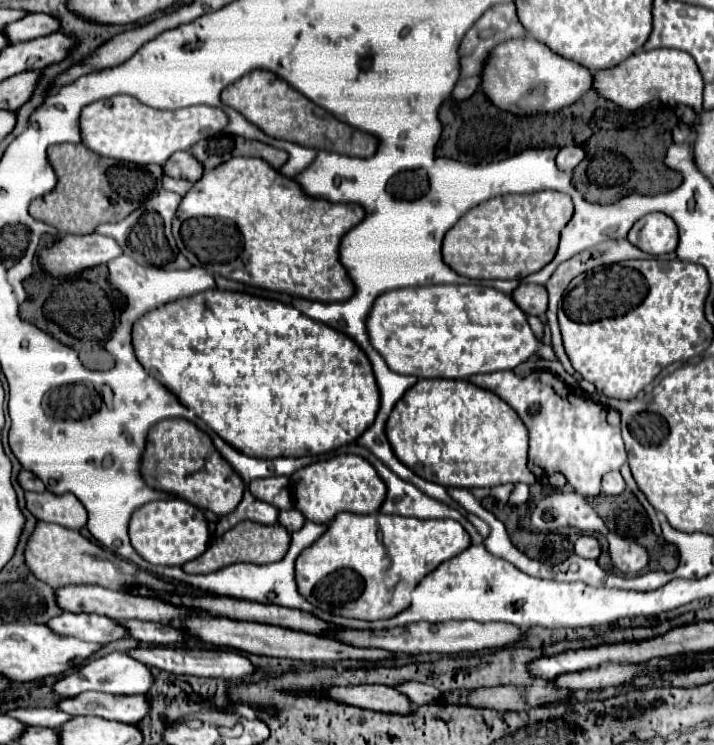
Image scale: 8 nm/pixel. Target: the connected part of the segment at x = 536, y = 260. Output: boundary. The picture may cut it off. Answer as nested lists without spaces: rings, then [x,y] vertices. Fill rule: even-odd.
[[[561,191],[493,197],[467,211],[443,239],[443,261],[471,279],[517,279],[543,269],[557,253],[559,233],[573,215],[573,201]]]

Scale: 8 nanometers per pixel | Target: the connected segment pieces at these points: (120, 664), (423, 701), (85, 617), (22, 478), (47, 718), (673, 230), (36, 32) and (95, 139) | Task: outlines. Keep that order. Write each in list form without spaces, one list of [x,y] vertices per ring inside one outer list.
[[[111,653],[111,655],[105,655],[101,659],[91,661],[83,669],[63,677],[55,685],[55,691],[63,697],[75,697],[75,695],[79,695],[83,691],[91,691],[91,689],[105,691],[105,693],[147,693],[153,683],[155,683],[155,677],[145,663],[129,657],[127,653]]]
[[[409,681],[397,687],[401,693],[405,693],[411,703],[415,705],[433,705],[433,699],[441,699],[441,691],[431,687],[431,685],[423,685],[417,681]]]
[[[63,613],[49,623],[51,631],[57,631],[59,635],[65,637],[75,637],[81,641],[93,641],[107,645],[111,641],[119,641],[129,635],[129,631],[117,623],[115,619],[103,617],[103,615],[93,615],[93,613]]]
[[[25,469],[19,473],[19,485],[25,491],[37,491],[37,493],[43,493],[45,491],[45,485],[41,483],[41,479],[37,479],[31,471],[25,471]]]
[[[35,707],[35,709],[15,709],[9,711],[9,715],[17,717],[25,725],[39,725],[39,727],[51,727],[57,729],[65,721],[69,721],[73,715],[63,713],[57,707]]]
[[[657,211],[645,215],[631,227],[629,241],[649,255],[663,255],[675,251],[679,243],[679,229],[669,215]]]
[[[29,13],[27,17],[7,25],[3,31],[9,37],[9,43],[19,43],[19,41],[29,41],[35,37],[43,37],[49,33],[59,31],[57,19],[51,19],[51,15],[33,15]]]
[[[117,95],[95,101],[81,111],[83,145],[91,151],[131,163],[159,163],[163,165],[173,153],[191,149],[197,141],[217,135],[229,123],[219,107],[193,105],[177,111],[159,111],[143,105],[131,95]]]

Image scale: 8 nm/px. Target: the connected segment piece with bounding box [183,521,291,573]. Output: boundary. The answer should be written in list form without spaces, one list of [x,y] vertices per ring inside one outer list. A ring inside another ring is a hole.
[[[241,521],[237,523],[237,527],[229,529],[223,537],[213,539],[207,547],[207,551],[185,563],[183,569],[189,571],[217,571],[225,565],[233,565],[233,563],[273,563],[273,561],[281,561],[289,549],[291,543],[291,535],[289,531],[285,531],[285,527],[281,527],[279,523],[275,525],[261,525],[261,523],[253,523],[253,521]]]

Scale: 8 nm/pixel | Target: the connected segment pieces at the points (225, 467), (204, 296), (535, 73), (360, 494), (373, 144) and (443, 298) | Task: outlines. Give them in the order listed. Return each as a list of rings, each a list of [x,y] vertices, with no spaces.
[[[163,419],[149,431],[141,473],[153,489],[173,493],[201,509],[213,511],[215,515],[229,515],[229,511],[235,511],[245,491],[245,481],[213,447],[209,435],[187,419]]]
[[[207,289],[203,293],[197,293],[193,297],[185,297],[179,301],[171,301],[167,305],[161,305],[149,313],[145,313],[135,325],[133,325],[133,347],[139,363],[143,367],[149,367],[155,375],[161,377],[161,383],[169,387],[171,393],[175,393],[181,403],[197,413],[219,437],[227,443],[233,443],[237,451],[245,451],[245,455],[257,455],[263,459],[273,459],[277,455],[305,455],[305,453],[327,453],[339,445],[347,445],[355,441],[373,421],[379,411],[379,389],[373,377],[371,363],[367,355],[341,331],[333,331],[331,327],[325,327],[307,315],[301,315],[291,305],[285,305],[275,299],[265,297],[253,297],[247,293],[237,291],[221,291],[221,289]]]
[[[533,37],[505,41],[495,47],[485,65],[481,83],[481,91],[493,101],[493,105],[515,115],[559,111],[579,101],[589,89],[593,89],[593,73],[587,67],[557,55]]]
[[[335,455],[327,461],[313,463],[293,473],[295,509],[313,523],[331,523],[341,511],[377,513],[385,501],[385,483],[373,465],[359,455]]]
[[[255,69],[223,89],[221,101],[239,113],[243,113],[251,123],[261,127],[267,135],[285,139],[285,141],[297,141],[299,145],[313,147],[319,151],[333,151],[339,155],[349,155],[349,157],[371,157],[375,155],[379,141],[377,137],[359,131],[347,123],[337,121],[329,111],[323,107],[315,105],[309,101],[305,95],[301,95],[297,89],[293,89],[287,81],[277,77],[271,71]]]
[[[479,285],[393,289],[375,299],[367,317],[367,333],[393,371],[419,379],[465,379],[477,373],[513,369],[533,353],[543,355],[543,345],[535,339],[525,313],[513,303],[511,295],[505,295]]]

